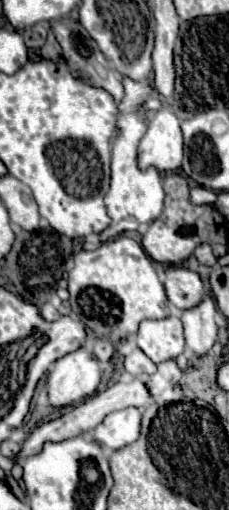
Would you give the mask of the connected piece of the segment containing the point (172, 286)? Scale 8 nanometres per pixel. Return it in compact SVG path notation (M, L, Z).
M182 266L166 268L164 286L166 286L168 300L180 310L190 310L198 306L198 302L202 302L204 298L204 286L202 286L200 276Z

